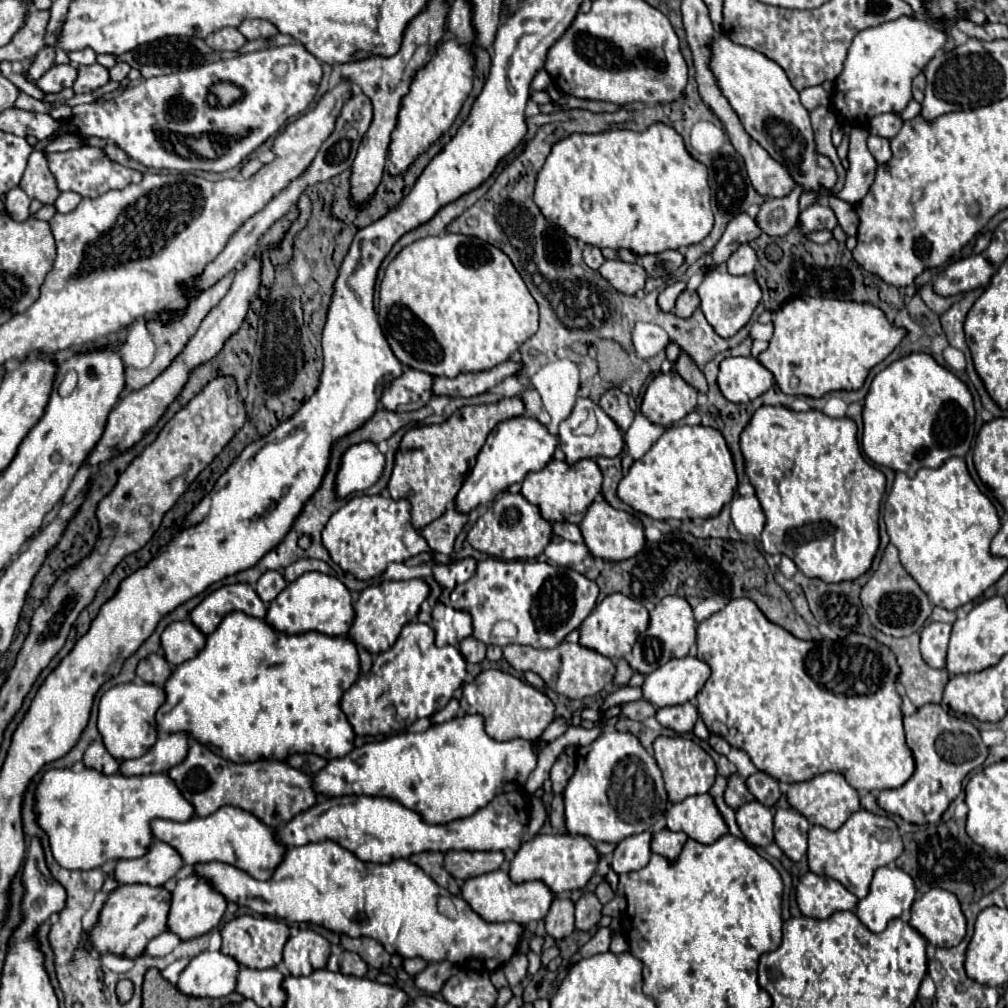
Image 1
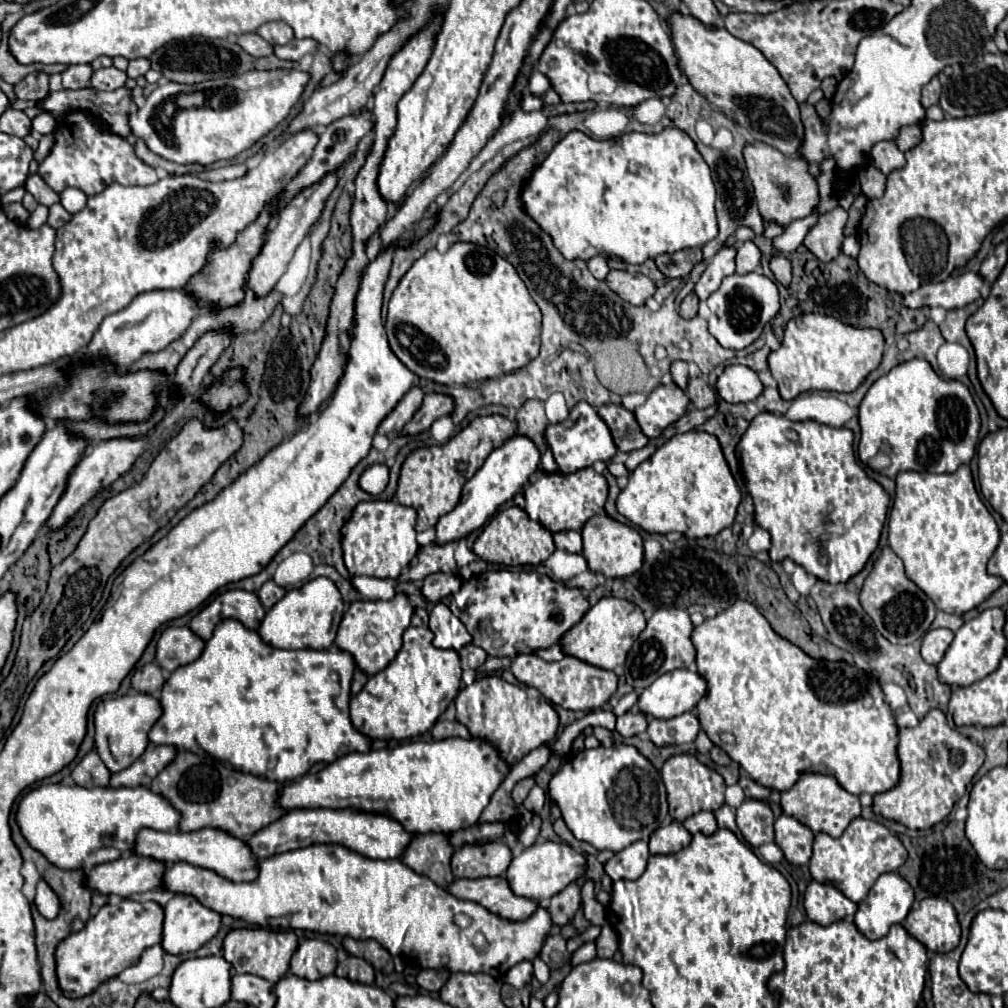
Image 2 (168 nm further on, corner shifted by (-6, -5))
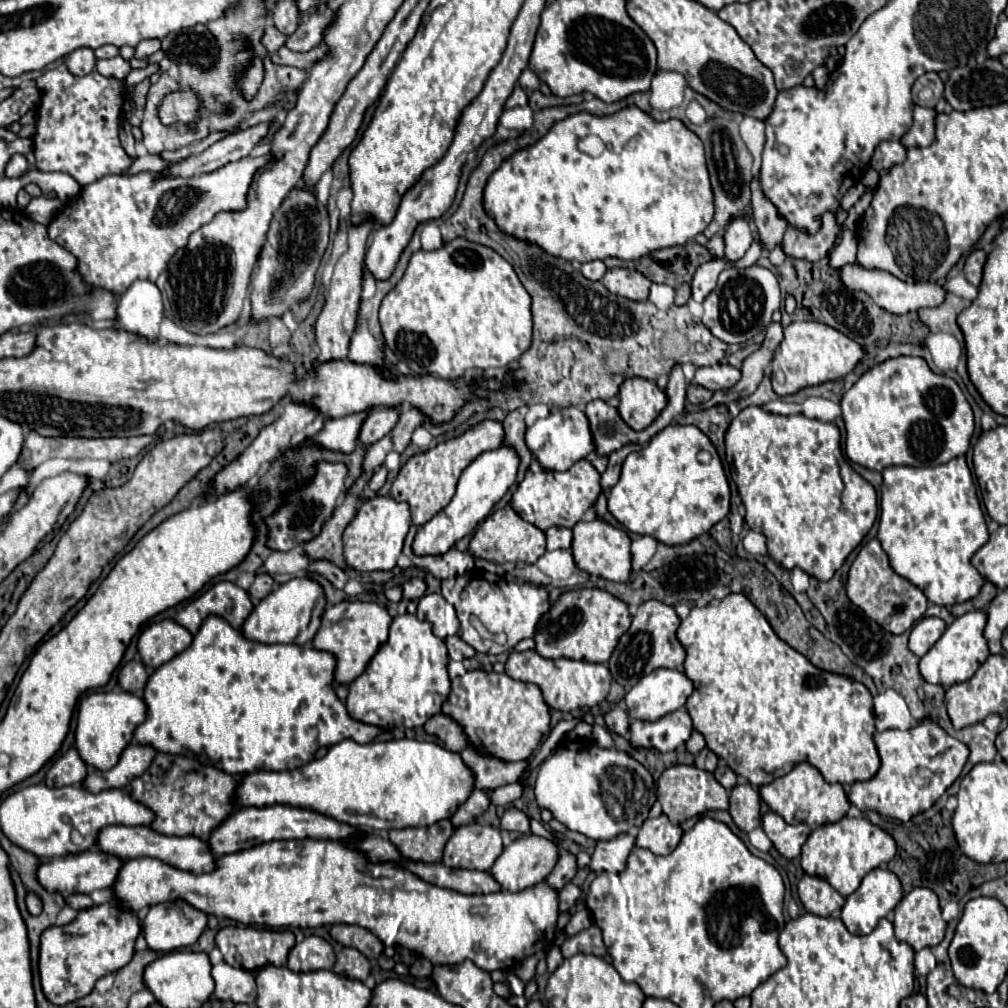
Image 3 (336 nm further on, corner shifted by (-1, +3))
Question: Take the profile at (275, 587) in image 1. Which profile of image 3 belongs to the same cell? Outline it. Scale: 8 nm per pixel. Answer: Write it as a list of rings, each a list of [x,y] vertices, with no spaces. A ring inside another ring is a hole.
[[[256,574],[256,580],[254,580],[254,584],[250,586],[248,594],[252,596],[252,602],[258,604],[262,598],[266,598],[266,596],[272,592],[272,588],[274,588],[272,576],[268,576],[268,574]]]

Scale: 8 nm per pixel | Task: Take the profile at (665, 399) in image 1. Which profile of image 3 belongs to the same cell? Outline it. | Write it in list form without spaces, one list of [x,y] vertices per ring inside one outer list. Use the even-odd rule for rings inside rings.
[[[628,378],[620,386],[618,412],[622,420],[634,430],[648,428],[660,416],[666,404],[668,404],[666,392],[660,390],[652,380]]]

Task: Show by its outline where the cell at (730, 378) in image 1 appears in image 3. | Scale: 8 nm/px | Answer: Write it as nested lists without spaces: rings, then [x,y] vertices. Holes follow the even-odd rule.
[[[714,364],[708,368],[698,368],[692,382],[716,392],[716,390],[728,390],[742,378],[740,370],[730,364]]]

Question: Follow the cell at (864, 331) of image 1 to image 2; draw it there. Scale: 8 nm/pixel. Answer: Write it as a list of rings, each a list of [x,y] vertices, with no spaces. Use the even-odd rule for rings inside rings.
[[[803,314],[787,322],[781,348],[769,354],[769,370],[777,380],[783,400],[793,400],[809,390],[853,392],[883,358],[883,334],[879,330],[855,330],[835,318]]]

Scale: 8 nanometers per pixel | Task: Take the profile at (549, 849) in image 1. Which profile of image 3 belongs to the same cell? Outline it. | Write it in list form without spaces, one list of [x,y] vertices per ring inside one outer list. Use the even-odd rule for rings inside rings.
[[[524,834],[522,838],[514,840],[510,846],[504,848],[500,858],[490,868],[490,874],[500,882],[502,890],[520,892],[524,888],[536,886],[538,882],[544,882],[546,876],[550,874],[550,870],[556,866],[558,854],[560,854],[560,850],[552,840],[542,838],[542,836],[534,836],[534,834]]]

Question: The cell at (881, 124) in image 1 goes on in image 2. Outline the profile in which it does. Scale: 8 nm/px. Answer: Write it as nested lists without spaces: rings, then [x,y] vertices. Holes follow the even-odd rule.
[[[921,124],[905,126],[905,128],[899,132],[899,138],[895,140],[895,144],[899,146],[899,150],[903,150],[903,152],[915,148],[919,142],[921,142]]]

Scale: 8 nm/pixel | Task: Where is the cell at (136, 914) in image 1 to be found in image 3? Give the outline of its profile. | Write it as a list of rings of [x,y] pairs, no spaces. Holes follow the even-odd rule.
[[[118,900],[80,910],[74,922],[52,926],[40,938],[40,980],[44,996],[54,1004],[68,1004],[92,992],[98,978],[126,966],[134,956],[134,942],[142,932],[136,912],[120,908]]]

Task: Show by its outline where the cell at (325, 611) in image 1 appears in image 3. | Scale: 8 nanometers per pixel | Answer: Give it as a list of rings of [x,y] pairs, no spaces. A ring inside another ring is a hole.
[[[304,576],[292,578],[274,592],[270,592],[246,618],[242,626],[242,634],[254,642],[290,642],[290,644],[310,644],[322,624],[322,616],[326,610],[326,594],[322,586]]]

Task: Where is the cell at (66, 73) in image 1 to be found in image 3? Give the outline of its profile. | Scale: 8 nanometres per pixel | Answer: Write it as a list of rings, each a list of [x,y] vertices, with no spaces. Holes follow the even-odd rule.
[[[78,48],[66,58],[66,66],[74,76],[86,76],[94,70],[96,58],[90,48]]]

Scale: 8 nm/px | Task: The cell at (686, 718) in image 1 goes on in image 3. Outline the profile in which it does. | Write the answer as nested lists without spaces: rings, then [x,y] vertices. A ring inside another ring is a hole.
[[[680,708],[654,722],[634,720],[630,724],[630,742],[632,746],[670,752],[684,744],[690,738],[690,732],[692,732],[690,714],[684,708]]]

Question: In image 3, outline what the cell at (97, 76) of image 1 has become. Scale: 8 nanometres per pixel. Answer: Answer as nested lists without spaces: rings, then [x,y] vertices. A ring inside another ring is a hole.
[[[116,56],[116,58],[110,58],[110,60],[98,60],[96,70],[106,78],[124,80],[126,74],[130,72],[130,64],[122,56]]]

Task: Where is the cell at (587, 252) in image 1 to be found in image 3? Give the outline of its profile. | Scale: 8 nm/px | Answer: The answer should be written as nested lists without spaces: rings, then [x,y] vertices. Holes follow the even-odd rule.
[[[592,260],[592,262],[584,262],[580,272],[588,278],[588,280],[600,280],[606,272],[606,266],[602,260]]]

